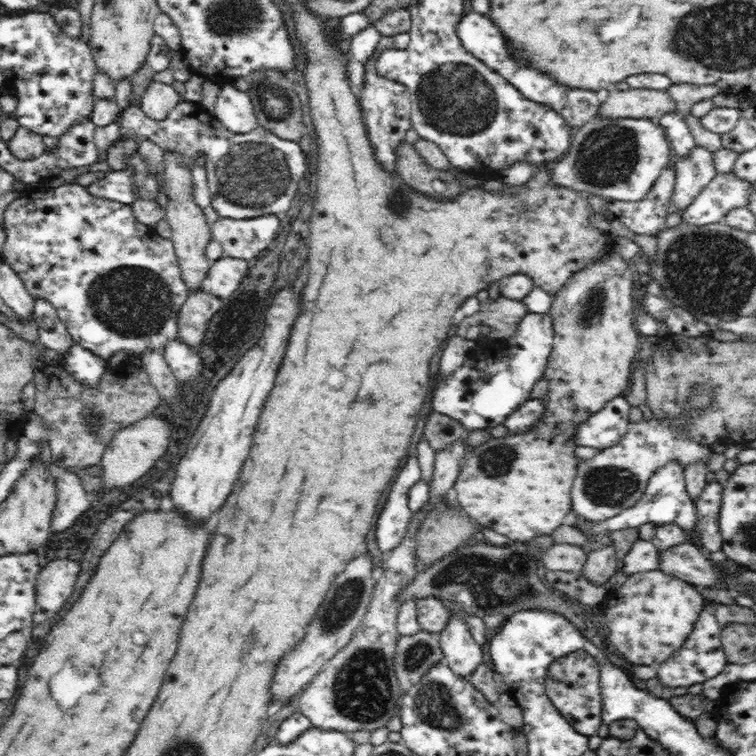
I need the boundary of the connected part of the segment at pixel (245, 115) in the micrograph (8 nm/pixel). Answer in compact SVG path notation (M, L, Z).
M222 83L213 112L217 123L236 134L259 127L250 96L229 83Z

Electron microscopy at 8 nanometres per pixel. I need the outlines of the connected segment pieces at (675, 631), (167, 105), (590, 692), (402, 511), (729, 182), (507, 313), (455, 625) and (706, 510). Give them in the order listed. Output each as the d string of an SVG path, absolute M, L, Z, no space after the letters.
M660 569L630 575L603 603L610 642L631 666L660 665L687 642L704 604L698 587Z
M152 81L144 90L138 105L146 113L146 116L160 121L164 120L182 100L172 85Z
M577 651L552 662L548 670L546 693L548 699L552 700L552 705L576 731L587 737L597 734L602 718L602 696L600 668L594 657L584 651Z
M417 457L408 458L389 488L386 504L382 506L376 522L376 544L384 557L401 544L407 533L413 517L408 504L408 493L411 486L421 478Z
M733 172L718 174L695 198L692 204L683 211L681 222L684 225L698 227L716 223L726 216L732 209L748 207L749 196L752 195L753 186L748 182L741 182Z
M500 296L486 308L467 314L453 333L465 338L470 326L485 324L491 328L490 340L509 339L516 332L518 323L526 313L528 308L522 301Z
M455 611L449 615L448 624L440 631L438 639L444 662L456 675L469 677L483 664L483 646L475 642L467 623Z
M715 480L707 482L704 490L695 501L697 514L696 532L699 546L706 554L720 552L722 537L719 529L719 512L723 486Z

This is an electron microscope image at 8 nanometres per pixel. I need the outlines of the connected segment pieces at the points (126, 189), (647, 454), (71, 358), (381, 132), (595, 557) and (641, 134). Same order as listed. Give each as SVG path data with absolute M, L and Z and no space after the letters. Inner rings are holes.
M128 170L106 173L101 180L95 179L88 187L87 192L97 198L114 200L129 205L134 202L132 174Z
M696 384L690 390L688 402L676 415L669 418L655 415L647 421L628 422L628 432L619 444L602 449L590 460L582 460L579 463L578 476L574 478L572 486L572 510L589 522L608 520L620 514L622 508L630 508L642 498L650 476L660 467L680 464L686 468L696 461L704 461L704 464L707 464L714 451L707 444L696 443L690 426L704 409L711 408L714 393L711 388Z
M72 344L72 348L64 355L63 365L78 382L83 382L84 386L96 386L109 367L106 360L79 344Z
M408 32L383 36L380 39L374 54L364 64L364 84L358 98L360 109L362 109L362 121L366 125L366 135L368 135L370 143L372 143L372 147L374 147L376 159L378 159L378 163L383 170L395 174L395 176L399 176L399 172L396 170L396 153L394 153L394 149L399 145L400 141L409 139L409 132L412 129L412 120L410 120L412 104L410 93L404 85L378 74L375 60L384 50L404 50L408 46L409 40Z
M604 543L588 550L586 564L581 570L586 580L594 584L604 584L618 571L615 546Z
M596 117L592 126L575 129L566 156L556 162L550 182L557 189L573 189L580 194L606 200L643 200L656 180L673 163L673 152L664 129L652 120Z

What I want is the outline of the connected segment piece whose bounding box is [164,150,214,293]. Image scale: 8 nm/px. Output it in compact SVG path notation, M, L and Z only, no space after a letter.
M164 150L164 194L169 202L165 208L165 217L172 228L174 250L179 262L181 277L190 293L202 290L202 280L213 264L213 260L206 257L206 246L211 241L211 229L209 228L203 209L195 200L195 184L192 178L192 168L187 166L187 160L179 151Z

